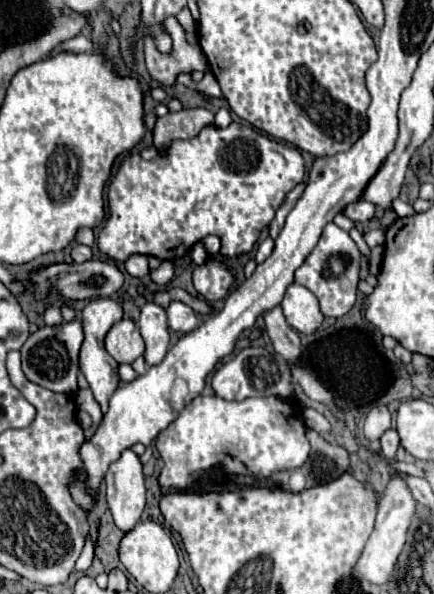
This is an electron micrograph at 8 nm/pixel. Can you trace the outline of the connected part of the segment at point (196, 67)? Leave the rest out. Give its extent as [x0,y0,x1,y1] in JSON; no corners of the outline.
[143,17,209,87]

